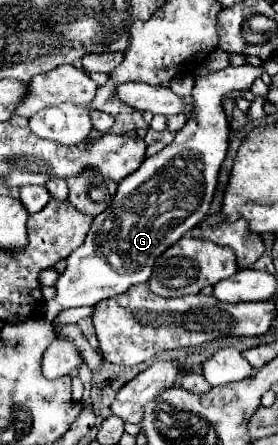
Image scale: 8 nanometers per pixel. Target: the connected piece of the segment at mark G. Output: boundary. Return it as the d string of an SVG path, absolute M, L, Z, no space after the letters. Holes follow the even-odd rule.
M250 64L228 66L220 72L198 68L198 72L200 76L194 80L192 92L194 108L188 122L174 134L172 144L146 158L136 172L120 182L112 204L94 218L84 244L68 256L66 272L54 284L56 296L44 302L44 318L48 322L68 308L94 306L100 300L126 292L134 284L148 282L154 260L206 216L230 134L220 100L226 92L250 88L262 74L260 68ZM160 204L172 204L172 210L162 210ZM112 254L120 260L114 260Z

